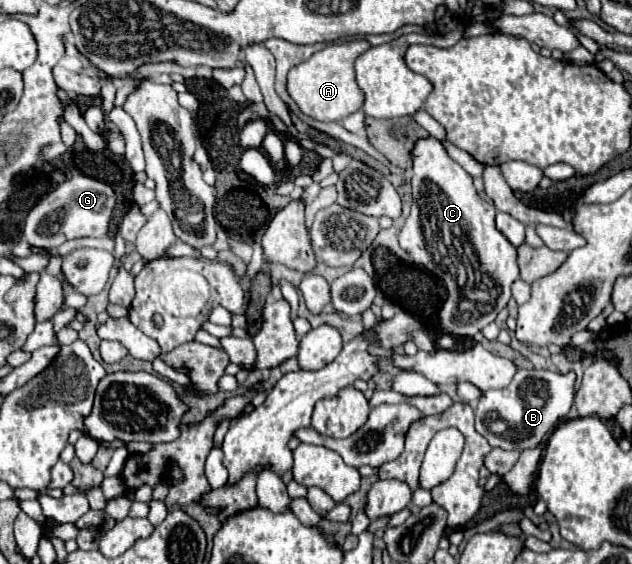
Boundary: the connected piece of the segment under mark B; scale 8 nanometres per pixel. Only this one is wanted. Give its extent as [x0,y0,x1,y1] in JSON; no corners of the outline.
[476,369,576,451]

